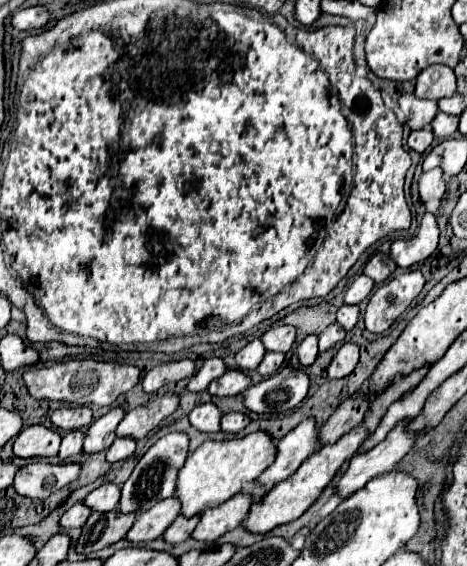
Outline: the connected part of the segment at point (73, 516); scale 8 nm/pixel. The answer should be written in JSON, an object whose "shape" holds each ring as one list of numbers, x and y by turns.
{"shape":[[83,502,73,504,73,506,71,506,63,516,61,516,61,526,65,526,65,528,83,526,83,524,87,522,89,514,91,514,91,508,89,508,89,506,85,506]]}

